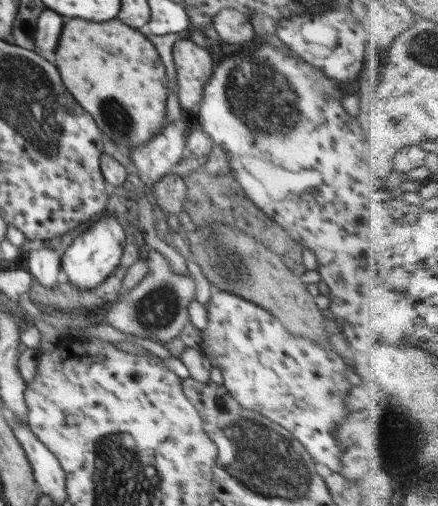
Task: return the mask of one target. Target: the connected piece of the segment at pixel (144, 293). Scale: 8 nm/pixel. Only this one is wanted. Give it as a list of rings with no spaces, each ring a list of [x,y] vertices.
[[[156,250],[149,252],[147,263],[148,275],[133,291],[117,296],[114,306],[105,312],[103,322],[128,336],[166,344],[190,322],[189,304],[195,298],[196,284],[190,274],[183,276],[172,271]]]

